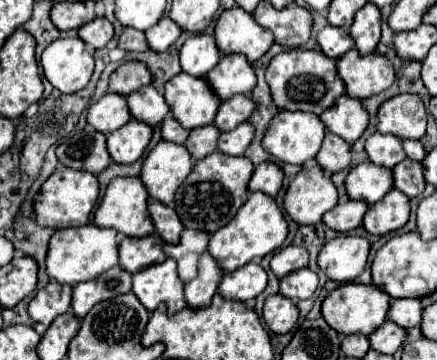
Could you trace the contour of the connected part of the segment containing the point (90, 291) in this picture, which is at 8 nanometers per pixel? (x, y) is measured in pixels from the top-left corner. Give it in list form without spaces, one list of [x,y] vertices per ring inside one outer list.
[[[116,265],[112,267],[112,271],[106,271],[104,275],[98,275],[88,283],[74,285],[72,313],[78,319],[82,319],[96,303],[130,293],[130,291],[132,291],[132,275]]]

